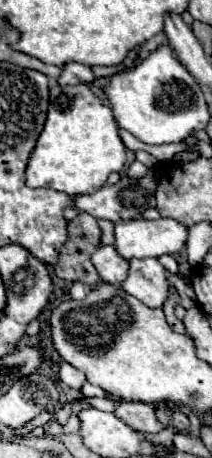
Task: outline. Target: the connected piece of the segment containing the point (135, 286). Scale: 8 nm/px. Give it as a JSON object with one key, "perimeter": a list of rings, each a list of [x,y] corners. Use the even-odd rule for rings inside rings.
{"perimeter":[[[132,259],[128,279],[122,283],[122,289],[140,299],[146,307],[162,307],[168,297],[166,269],[158,259]]]}

